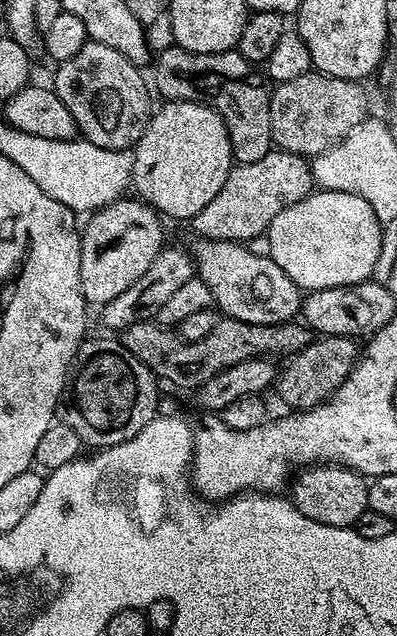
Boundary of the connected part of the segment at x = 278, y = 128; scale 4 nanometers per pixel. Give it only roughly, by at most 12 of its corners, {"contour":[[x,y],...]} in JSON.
{"contour":[[311,71],[270,95],[273,144],[307,159],[365,121],[356,81]]}

